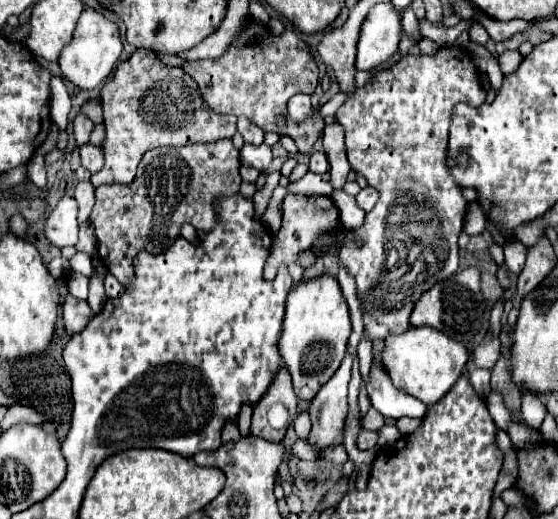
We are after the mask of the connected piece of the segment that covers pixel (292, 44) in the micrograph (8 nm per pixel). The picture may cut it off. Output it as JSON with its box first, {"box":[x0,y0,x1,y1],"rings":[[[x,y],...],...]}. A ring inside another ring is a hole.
{"box":[183,21,323,153],"rings":[[[249,21],[231,47],[215,61],[191,61],[183,67],[199,85],[199,91],[207,105],[221,115],[247,117],[263,131],[275,131],[279,135],[291,135],[299,153],[309,153],[321,135],[323,119],[307,119],[303,123],[287,121],[285,129],[275,125],[277,115],[287,115],[285,105],[295,93],[313,93],[319,83],[319,69],[313,61],[307,43],[293,31],[285,31],[281,37],[273,37],[267,27],[257,21]]]}

